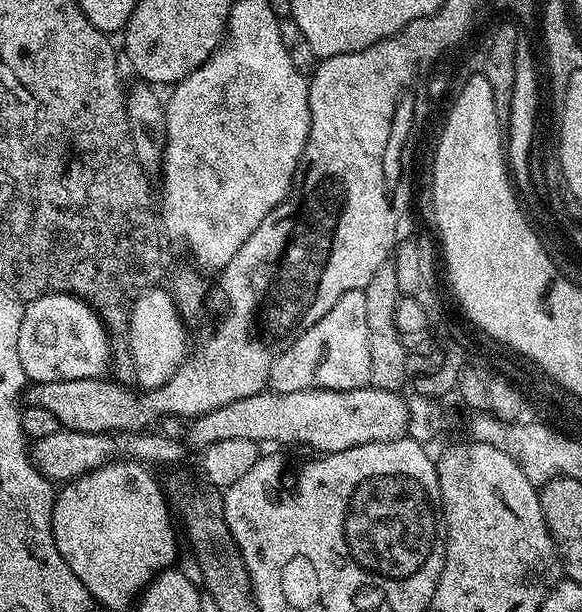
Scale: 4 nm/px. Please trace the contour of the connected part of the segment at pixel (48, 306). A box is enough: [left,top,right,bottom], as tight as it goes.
[17,292,112,382]

